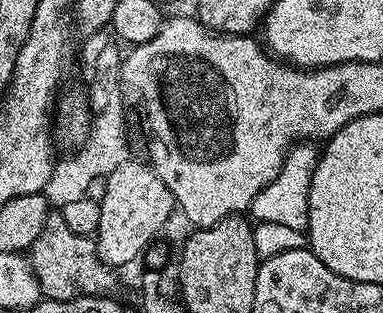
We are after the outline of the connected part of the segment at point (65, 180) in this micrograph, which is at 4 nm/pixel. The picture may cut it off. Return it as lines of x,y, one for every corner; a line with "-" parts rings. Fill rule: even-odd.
122,92
112,94
104,110
94,114
88,132
87,140
74,153
65,159
56,160
54,171
46,183
44,195
48,202
57,209
62,209
67,203
88,196
93,181
105,179
113,169
128,158
125,131
123,129
123,101

